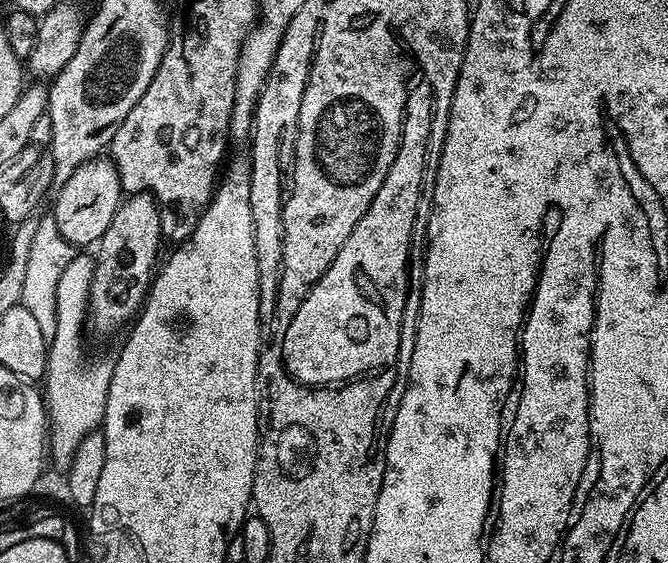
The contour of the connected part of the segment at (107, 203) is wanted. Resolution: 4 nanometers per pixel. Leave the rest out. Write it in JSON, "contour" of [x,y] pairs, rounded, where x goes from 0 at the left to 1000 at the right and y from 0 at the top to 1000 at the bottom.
{"contour":[[[166,282],[132,284],[123,295],[117,295],[117,302],[111,302],[111,309],[105,309],[105,316],[99,316],[96,327],[88,329],[82,348],[81,382],[93,423],[112,437],[142,435],[153,423],[153,416],[159,416],[159,401],[165,401],[174,369],[183,361],[177,302]]]}

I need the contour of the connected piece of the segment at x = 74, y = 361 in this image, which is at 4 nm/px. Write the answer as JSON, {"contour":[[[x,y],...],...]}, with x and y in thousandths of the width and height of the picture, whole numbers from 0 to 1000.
{"contour":[[[114,451],[87,497],[85,586],[79,604],[72,607],[69,730],[75,748],[75,817],[90,835],[100,833],[118,787],[156,751],[159,707],[147,696],[144,703],[144,661],[135,648],[126,647],[132,524],[142,478],[136,453]]]}

